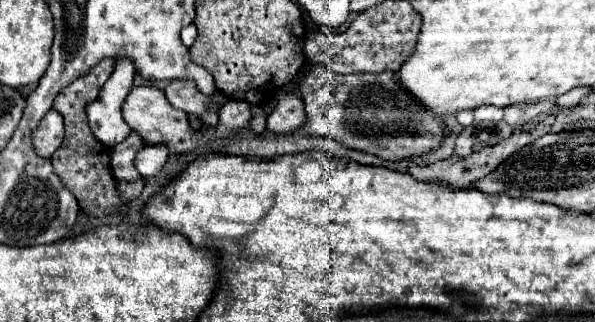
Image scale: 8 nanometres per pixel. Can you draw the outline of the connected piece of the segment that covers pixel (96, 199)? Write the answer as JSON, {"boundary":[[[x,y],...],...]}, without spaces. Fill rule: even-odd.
{"boundary":[[[108,57],[102,59],[86,75],[78,77],[70,85],[66,85],[60,91],[60,95],[56,95],[54,105],[52,105],[64,117],[66,137],[50,161],[52,161],[56,175],[64,183],[64,187],[78,199],[80,209],[86,211],[88,215],[112,215],[112,213],[124,209],[124,203],[120,203],[120,199],[116,195],[114,177],[112,177],[110,165],[108,165],[108,161],[110,161],[108,147],[96,143],[96,139],[88,131],[88,123],[86,123],[86,115],[84,115],[84,105],[88,101],[96,99],[100,87],[106,83],[112,69],[114,69],[114,61]]]}

